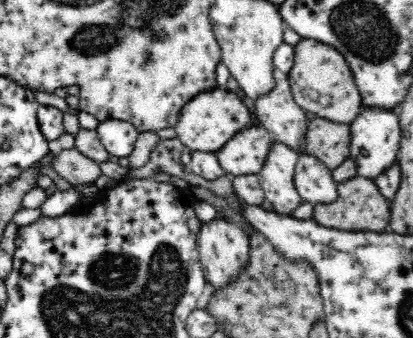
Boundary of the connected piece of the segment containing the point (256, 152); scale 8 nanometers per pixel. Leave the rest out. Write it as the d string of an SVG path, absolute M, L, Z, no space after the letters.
M253 123L225 142L215 155L221 168L230 177L259 174L273 142L269 131Z

